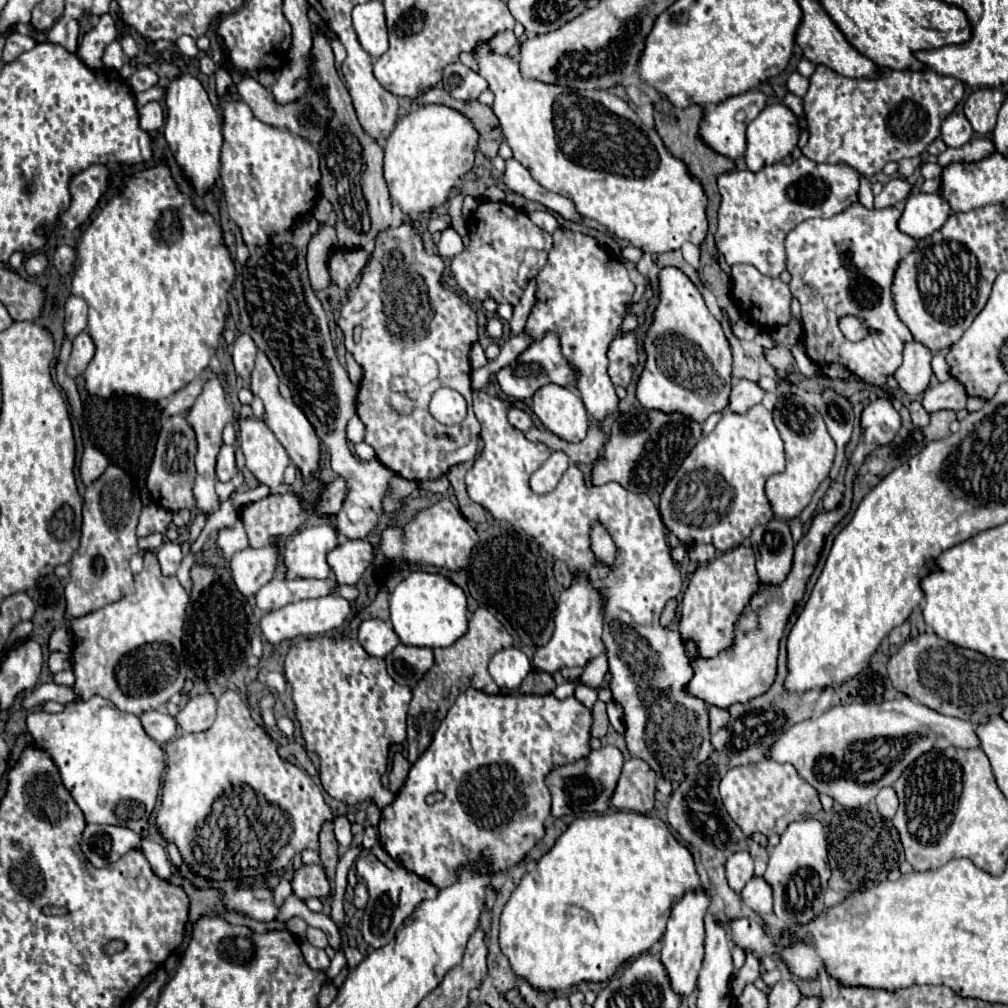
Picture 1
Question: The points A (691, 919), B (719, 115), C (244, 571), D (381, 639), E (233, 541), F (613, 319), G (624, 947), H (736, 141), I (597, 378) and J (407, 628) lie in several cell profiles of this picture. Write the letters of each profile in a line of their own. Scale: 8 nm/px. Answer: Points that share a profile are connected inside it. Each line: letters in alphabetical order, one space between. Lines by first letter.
A
B H
C
D
E
F I
G
J

